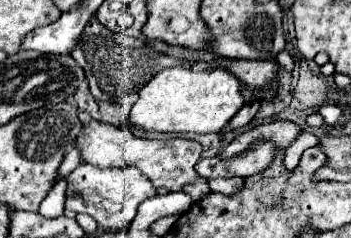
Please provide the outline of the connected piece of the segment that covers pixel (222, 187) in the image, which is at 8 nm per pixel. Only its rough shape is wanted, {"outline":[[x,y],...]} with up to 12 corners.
{"outline":[[212,179],[212,191],[234,195],[246,179]]}

